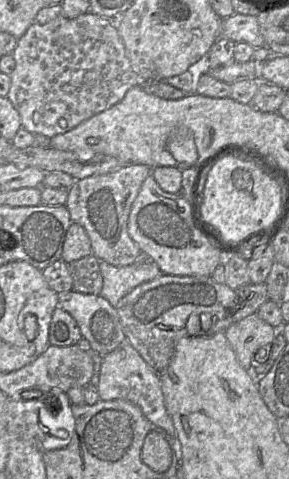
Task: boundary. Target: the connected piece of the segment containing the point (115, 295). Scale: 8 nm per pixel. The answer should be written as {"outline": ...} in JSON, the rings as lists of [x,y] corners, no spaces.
{"outline":[[[142,251],[135,261],[127,266],[113,266],[103,260],[99,261],[103,277],[100,295],[116,308],[120,299],[136,286],[162,274],[154,259]]]}

